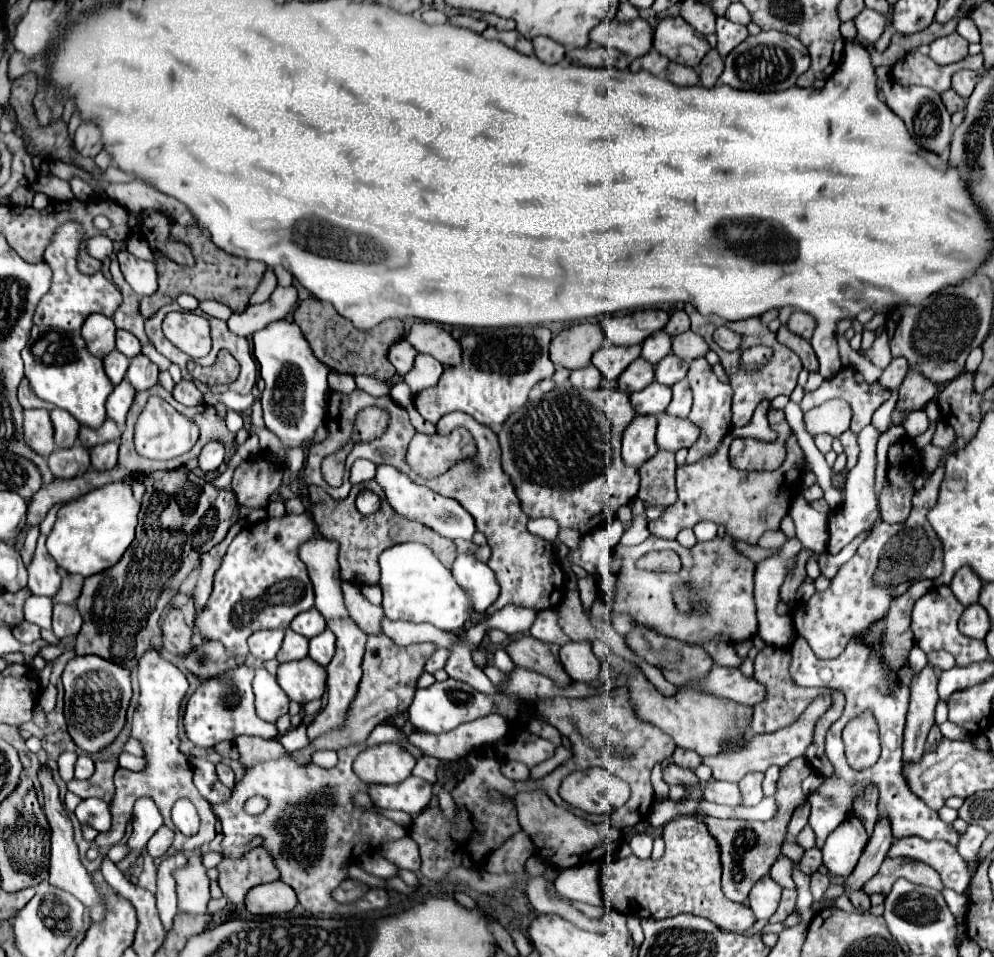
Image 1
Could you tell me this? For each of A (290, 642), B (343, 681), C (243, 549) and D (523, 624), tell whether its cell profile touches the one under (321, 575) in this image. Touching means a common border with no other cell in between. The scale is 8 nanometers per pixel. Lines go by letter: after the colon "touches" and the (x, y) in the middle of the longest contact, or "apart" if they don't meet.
A: apart
B: touches (337, 617)
C: touches (306, 567)
D: apart

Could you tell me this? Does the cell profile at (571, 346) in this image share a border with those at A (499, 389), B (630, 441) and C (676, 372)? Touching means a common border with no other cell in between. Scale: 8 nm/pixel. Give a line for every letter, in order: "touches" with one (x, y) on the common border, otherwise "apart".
A: touches (548, 352)
B: apart
C: apart

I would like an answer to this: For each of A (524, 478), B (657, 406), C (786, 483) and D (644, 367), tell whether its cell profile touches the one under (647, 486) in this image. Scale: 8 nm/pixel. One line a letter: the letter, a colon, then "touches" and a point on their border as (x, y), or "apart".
A: touches (639, 482)
B: apart
C: touches (676, 490)
D: apart

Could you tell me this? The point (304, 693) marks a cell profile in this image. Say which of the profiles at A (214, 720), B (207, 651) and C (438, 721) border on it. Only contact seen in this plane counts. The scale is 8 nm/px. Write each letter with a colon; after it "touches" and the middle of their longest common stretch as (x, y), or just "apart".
A: apart
B: apart
C: apart

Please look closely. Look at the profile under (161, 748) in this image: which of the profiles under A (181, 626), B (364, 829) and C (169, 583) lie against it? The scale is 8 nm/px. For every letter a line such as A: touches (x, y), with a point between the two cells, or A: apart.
A: touches (165, 652)
B: touches (213, 810)
C: touches (143, 655)

